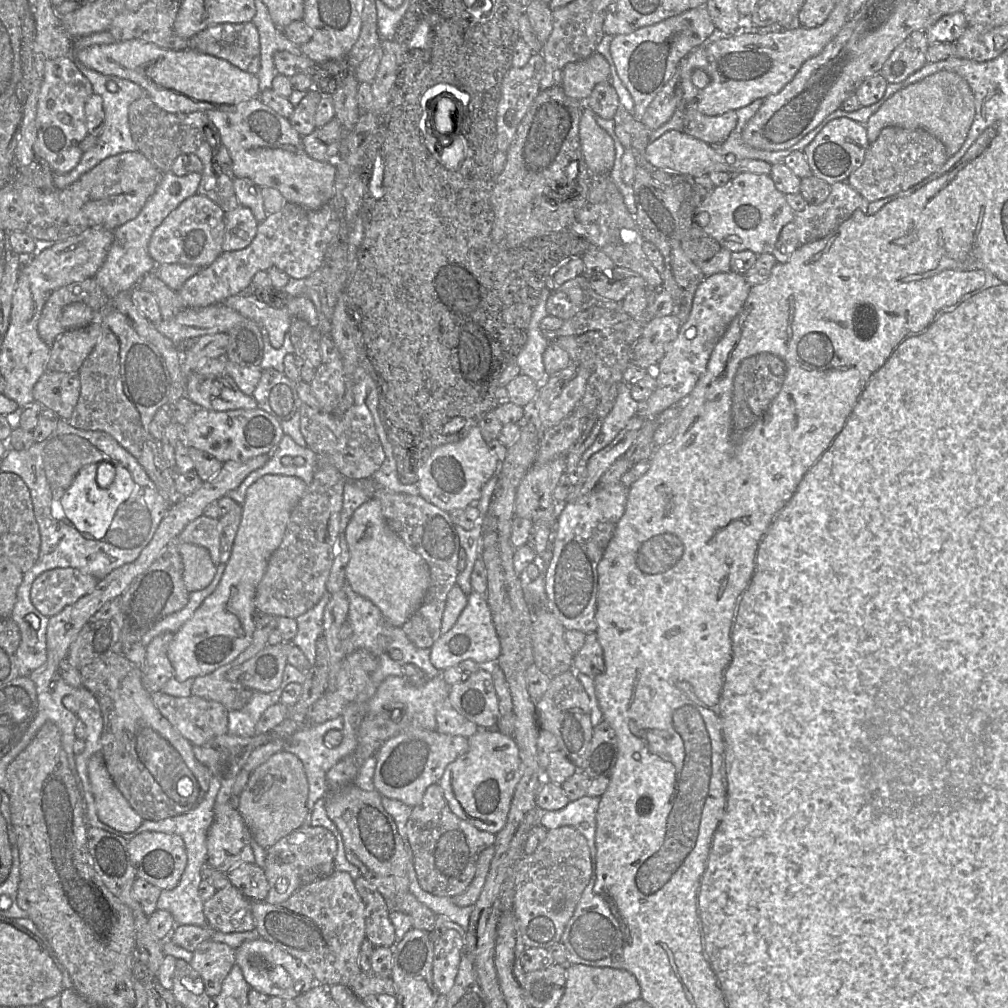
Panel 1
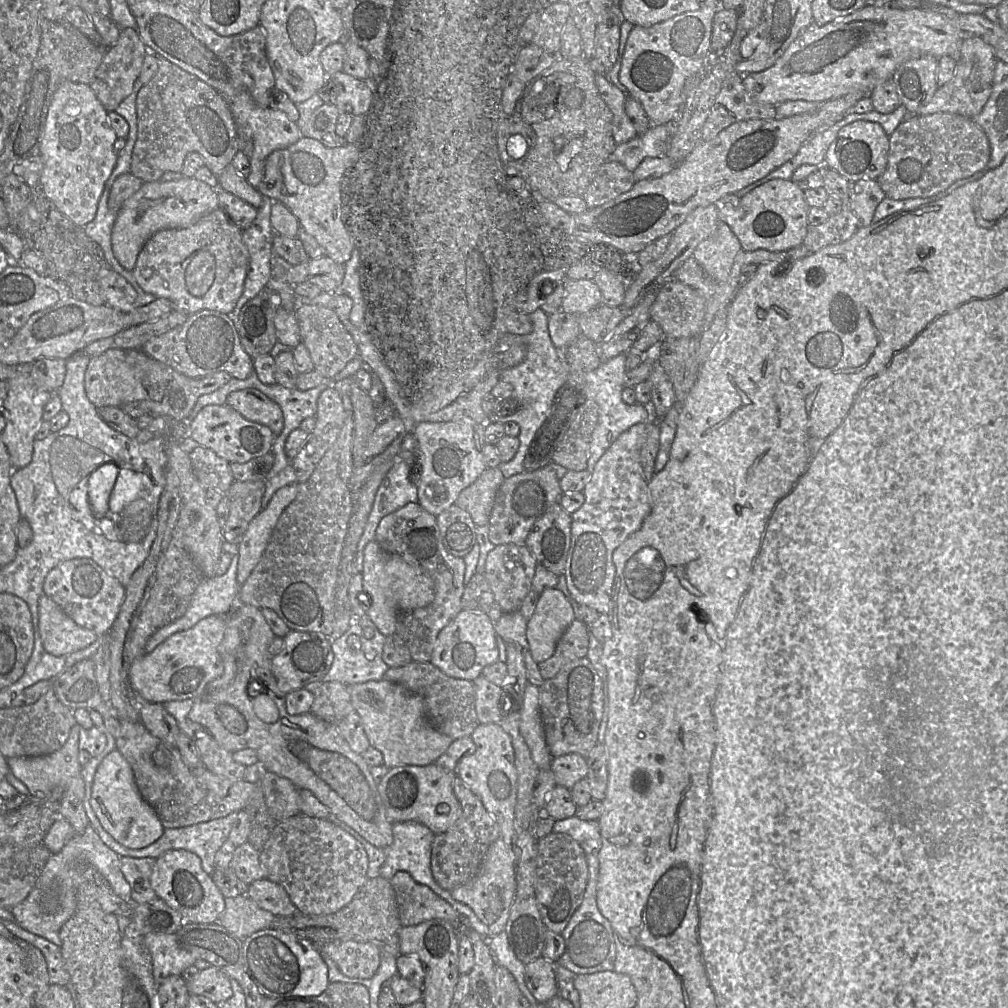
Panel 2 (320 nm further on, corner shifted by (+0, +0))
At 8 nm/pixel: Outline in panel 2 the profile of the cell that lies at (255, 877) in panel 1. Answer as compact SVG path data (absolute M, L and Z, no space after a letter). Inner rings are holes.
M262 878L248 885L248 896L262 909L274 916L292 916L298 909L285 889L268 878Z

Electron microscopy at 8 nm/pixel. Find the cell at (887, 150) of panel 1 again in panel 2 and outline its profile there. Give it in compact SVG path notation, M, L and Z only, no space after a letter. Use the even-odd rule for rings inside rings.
M950 113L908 116L889 136L887 167L876 179L886 197L893 200L929 197L945 191L955 181L986 169L991 146L986 133L974 119Z

